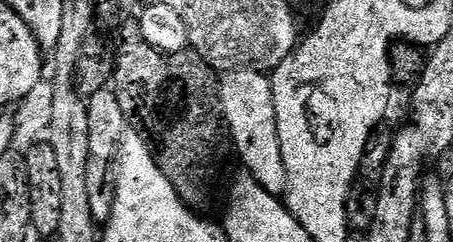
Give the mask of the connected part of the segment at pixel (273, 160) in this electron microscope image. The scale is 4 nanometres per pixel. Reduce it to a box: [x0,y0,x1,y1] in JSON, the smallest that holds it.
[217,68,287,197]

